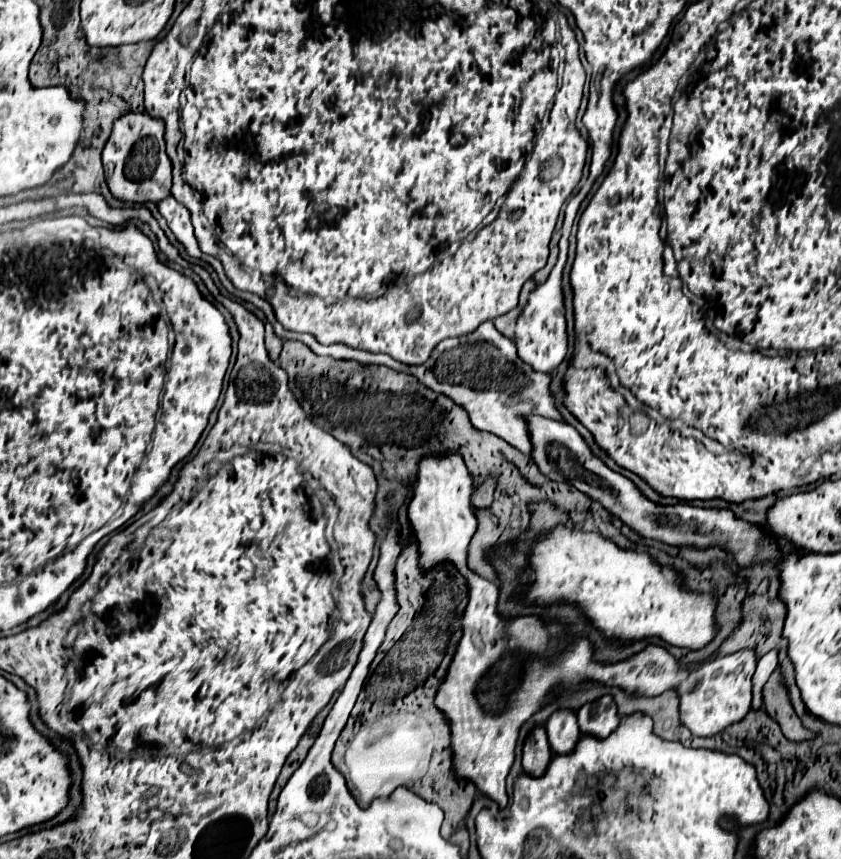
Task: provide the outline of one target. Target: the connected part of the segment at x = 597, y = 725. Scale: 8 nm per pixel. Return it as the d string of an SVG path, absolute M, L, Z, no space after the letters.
M604 695L578 711L578 725L582 735L594 735L598 739L604 739L606 735L616 731L618 723L620 717L610 695Z

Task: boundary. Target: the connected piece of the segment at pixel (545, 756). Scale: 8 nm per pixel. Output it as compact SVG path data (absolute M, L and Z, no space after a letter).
M538 727L524 743L522 767L526 767L526 771L542 771L542 775L544 775L550 759L552 759L552 751L550 751L546 731L542 727Z

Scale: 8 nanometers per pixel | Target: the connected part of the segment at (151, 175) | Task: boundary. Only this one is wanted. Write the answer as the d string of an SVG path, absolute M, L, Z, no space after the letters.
M126 113L114 123L102 151L102 163L110 193L126 203L158 203L170 195L172 163L166 155L164 123L148 113Z

